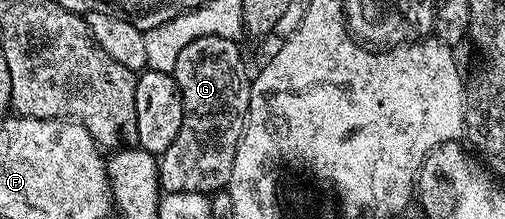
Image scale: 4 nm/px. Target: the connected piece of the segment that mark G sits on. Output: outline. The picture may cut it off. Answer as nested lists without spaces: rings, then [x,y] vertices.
[[[216,36],[194,38],[190,46],[178,54],[175,78],[182,90],[182,130],[178,130],[178,138],[166,146],[159,156],[160,187],[164,192],[203,192],[213,194],[227,189],[228,179],[234,170],[234,154],[238,150],[238,142],[244,133],[244,122],[248,119],[250,106],[250,90],[252,76],[244,65],[244,56],[240,53],[241,45],[235,40]]]

